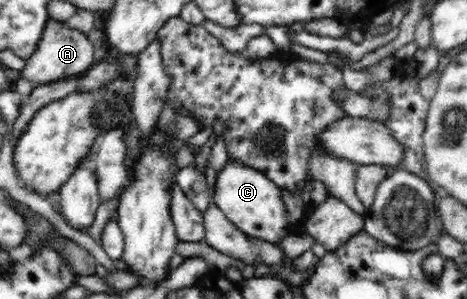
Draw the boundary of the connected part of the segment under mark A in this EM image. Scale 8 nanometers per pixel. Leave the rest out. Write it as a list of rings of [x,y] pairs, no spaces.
[[[50,18],[46,22],[46,29],[42,33],[42,39],[33,54],[25,59],[26,65],[20,70],[21,77],[32,83],[33,87],[46,85],[52,81],[62,81],[70,77],[84,75],[92,63],[94,63],[95,53],[94,45],[88,40],[86,34],[69,29],[63,22]]]

